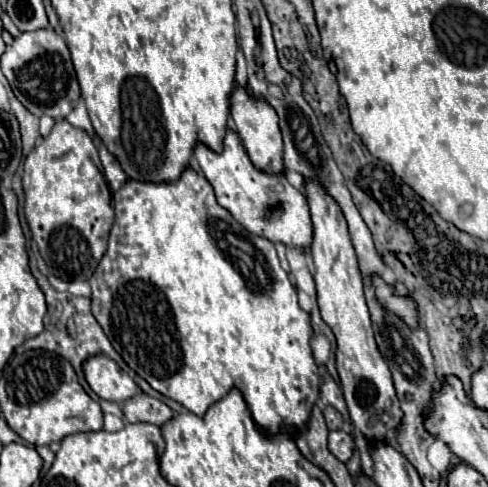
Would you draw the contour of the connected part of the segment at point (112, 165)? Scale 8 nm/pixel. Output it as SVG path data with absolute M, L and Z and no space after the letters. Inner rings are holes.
M94 135L94 141L98 143L98 153L100 153L100 161L102 161L102 167L104 167L104 175L106 175L106 181L110 183L110 189L112 191L118 191L122 187L122 183L126 181L126 175L118 163L118 159L100 143L100 139Z

